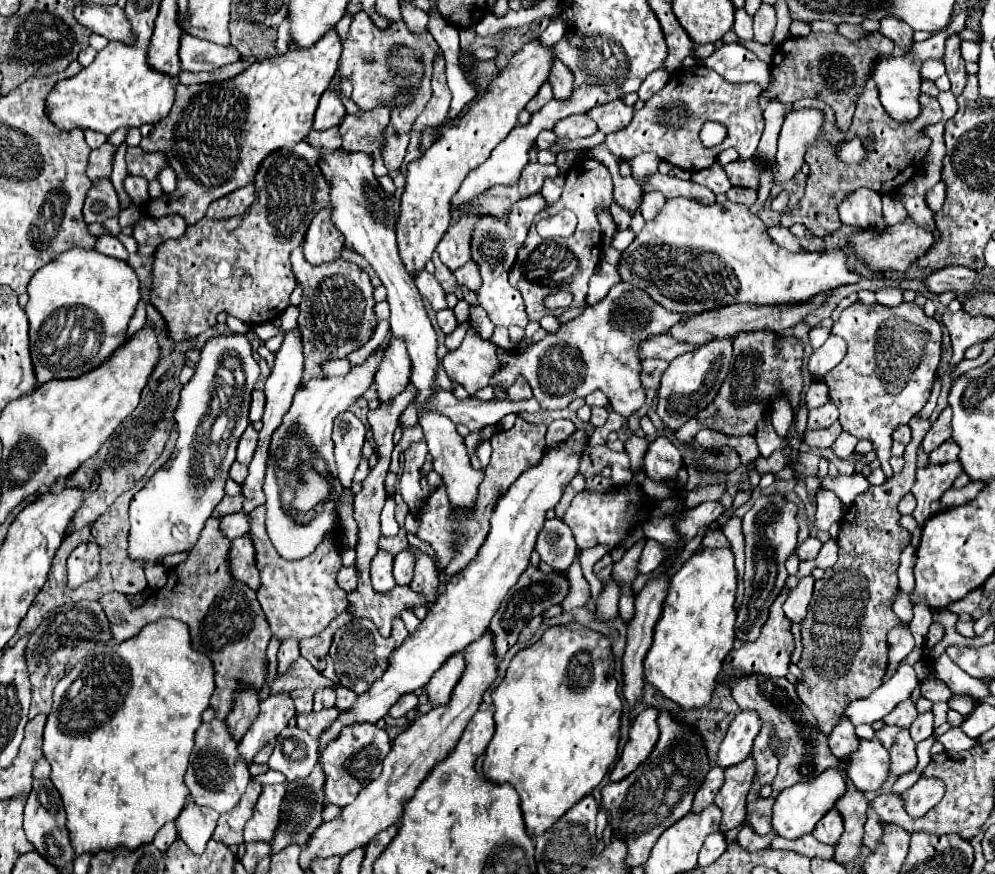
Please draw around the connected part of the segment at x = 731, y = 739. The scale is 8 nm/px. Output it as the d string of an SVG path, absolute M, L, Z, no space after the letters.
M752 709L740 711L740 715L736 715L736 719L732 721L724 741L720 743L718 765L728 767L744 761L744 757L748 757L752 751L752 741L760 731L760 725L762 721L758 713L754 713Z

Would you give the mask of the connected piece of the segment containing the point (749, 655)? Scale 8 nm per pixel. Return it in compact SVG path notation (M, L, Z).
M784 587L782 593L772 603L770 617L768 617L766 625L762 627L760 637L756 641L752 641L752 643L744 643L740 649L736 649L736 651L732 651L728 655L728 659L724 661L724 679L722 681L728 681L728 677L744 675L744 673L764 673L764 675L770 675L770 677L786 677L788 675L790 655L794 651L794 635L790 631L792 621L782 611L782 605L788 599L788 593L790 593L790 589Z

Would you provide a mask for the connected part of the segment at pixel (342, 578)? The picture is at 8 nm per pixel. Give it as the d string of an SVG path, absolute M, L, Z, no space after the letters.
M342 567L342 569L340 569L340 575L338 575L338 585L340 585L344 591L348 591L348 593L356 591L358 571L356 571L354 567Z

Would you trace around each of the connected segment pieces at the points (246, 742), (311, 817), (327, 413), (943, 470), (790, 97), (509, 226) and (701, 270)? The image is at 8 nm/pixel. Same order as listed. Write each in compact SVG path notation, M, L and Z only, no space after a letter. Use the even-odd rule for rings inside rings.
M278 693L270 695L266 701L260 703L260 713L258 719L252 723L248 733L238 745L240 757L244 757L246 765L252 765L254 755L268 743L272 741L286 725L288 721L296 715L294 703L288 693Z
M318 765L304 781L288 783L288 797L284 797L282 821L276 831L276 841L272 841L272 853L278 853L288 843L304 845L312 831L322 823L320 811L326 803L322 785L324 773L320 773Z
M386 347L374 351L362 365L352 365L352 369L342 375L342 377L318 377L318 379L310 379L308 383L300 385L296 395L294 395L294 401L292 401L292 407L288 409L288 413L284 415L282 419L282 425L276 429L276 433L272 435L272 451L278 451L278 447L284 445L284 439L290 431L298 429L304 437L308 437L308 441L316 447L316 451L324 457L324 461L328 463L328 469L330 469L330 475L336 479L336 467L334 467L334 443L332 443L332 423L334 419L346 411L350 405L356 403L356 399L360 399L368 387L374 383L374 375L378 371L378 365L382 363L382 357L384 357L384 351Z
M960 461L942 463L942 465L926 465L920 467L916 473L916 483L912 487L912 495L916 497L918 505L914 509L914 517L920 525L930 517L930 503L940 499L944 491L948 491L954 483L954 479L964 473Z
M810 33L806 37L788 37L782 45L778 45L772 59L772 83L762 93L768 99L780 99L788 111L792 103L802 97L816 97L828 103L836 111L838 125L848 129L854 107L864 87L868 69L872 61L880 55L890 55L894 43L882 33L870 33L868 37L850 41L838 33ZM854 67L854 69L852 69Z
M540 193L532 195L528 199L522 199L512 207L510 215L504 221L496 219L492 215L484 217L478 225L478 231L472 237L472 259L480 265L480 275L482 275L482 287L478 291L478 303L488 311L488 317L494 325L502 325L502 327L518 325L522 329L528 325L524 299L522 299L520 291L508 283L506 275L508 275L508 269L512 267L512 261L516 259L516 251L520 249L520 245L526 239L526 233L532 225L534 215L546 207L548 207L548 203Z
M678 197L666 201L664 209L644 225L636 239L622 253L618 263L620 281L644 289L654 303L670 313L696 315L714 307L732 303L758 303L758 305L790 305L802 303L816 293L846 285L846 251L814 251L790 253L778 247L770 237L760 217L750 213L746 205L724 201L714 205L700 205L696 201Z

